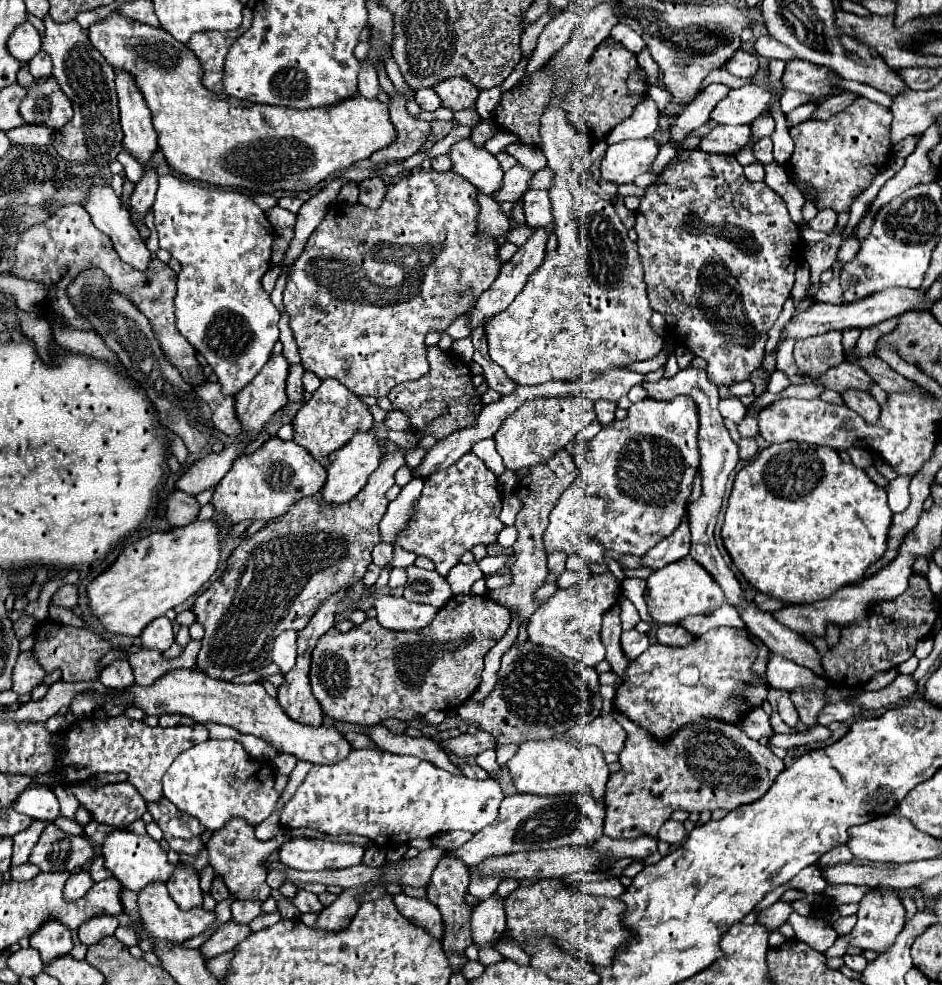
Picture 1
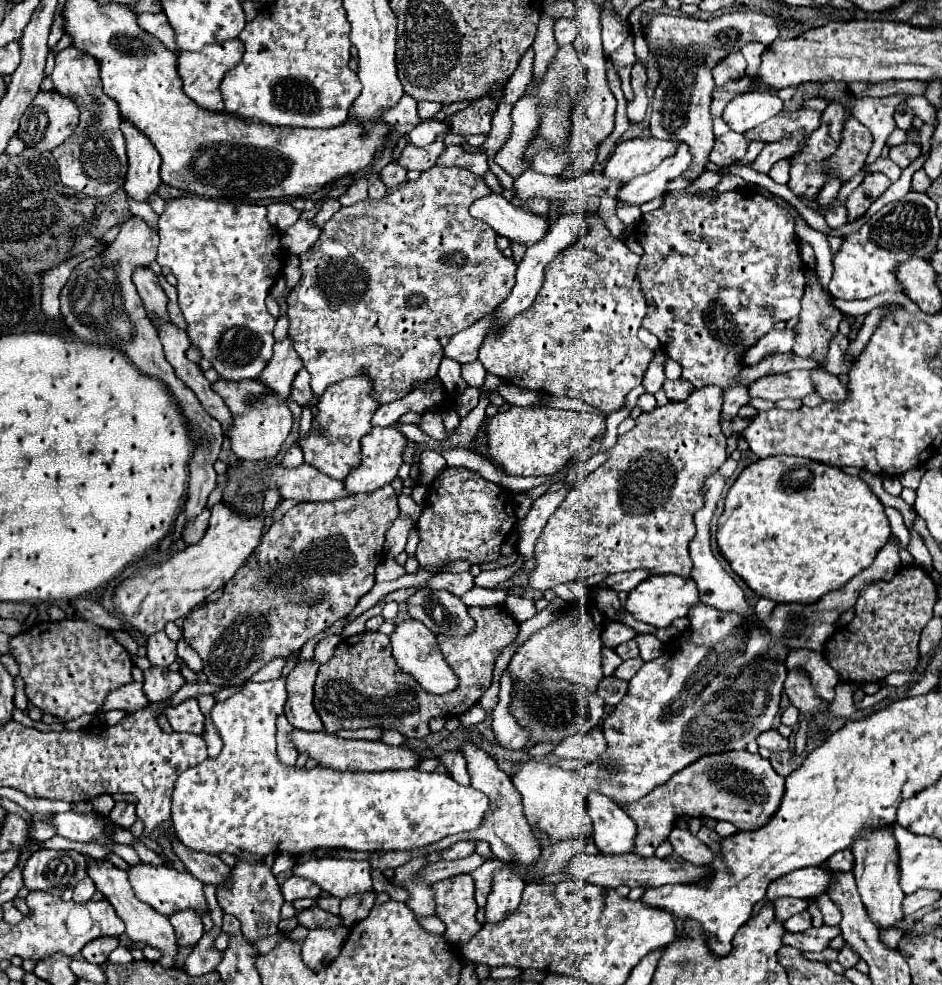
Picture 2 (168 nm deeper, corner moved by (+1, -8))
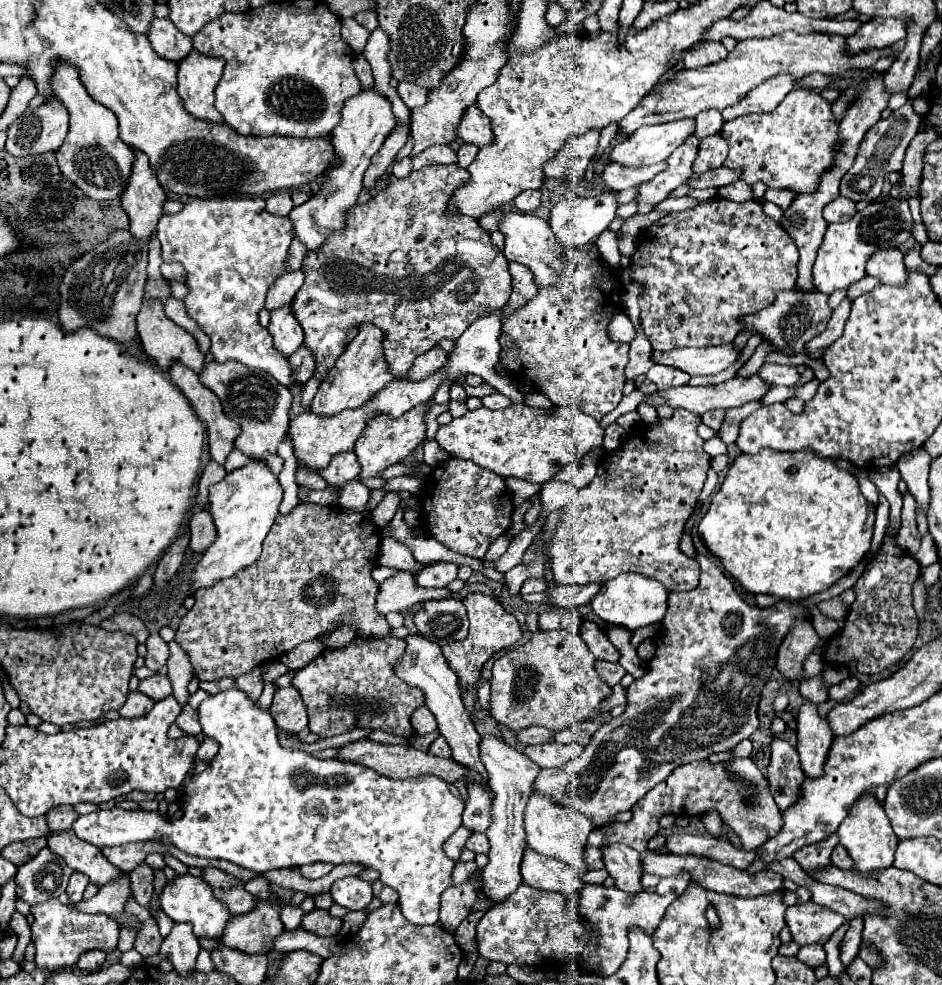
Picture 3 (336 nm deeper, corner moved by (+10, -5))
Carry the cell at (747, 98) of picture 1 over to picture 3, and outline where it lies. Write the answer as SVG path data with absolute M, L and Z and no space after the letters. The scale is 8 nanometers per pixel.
M778 74L776 78L770 78L768 82L760 84L752 92L748 92L736 106L724 108L722 118L724 118L724 122L728 122L738 116L772 112L792 88L794 88L794 78L788 74Z

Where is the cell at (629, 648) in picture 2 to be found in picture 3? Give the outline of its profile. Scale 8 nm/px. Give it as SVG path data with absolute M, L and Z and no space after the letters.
M584 620L580 634L596 658L608 660L608 662L618 662L618 658L620 658L618 648L608 640L608 636L602 632L602 628L596 622Z

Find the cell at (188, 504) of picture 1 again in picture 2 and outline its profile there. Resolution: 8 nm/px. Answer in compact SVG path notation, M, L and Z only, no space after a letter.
M205 509L199 517L195 517L193 521L187 521L185 525L185 531L183 531L183 541L187 545L193 545L193 543L199 543L205 535L205 529L209 527L209 517L211 517L211 511Z

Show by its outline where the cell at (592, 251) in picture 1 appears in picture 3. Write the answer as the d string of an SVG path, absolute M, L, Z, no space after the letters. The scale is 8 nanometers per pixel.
M588 242L582 248L568 250L564 254L564 274L560 274L556 286L538 286L538 294L516 308L508 318L502 320L502 334L506 334L512 342L508 350L500 352L500 362L506 374L518 382L532 382L540 392L544 392L554 406L576 406L584 414L600 420L604 414L612 412L622 400L624 388L624 368L628 364L630 344L614 342L608 336L608 324L614 318L620 306L620 298L624 294L624 286L620 280L620 270L606 264L598 248Z

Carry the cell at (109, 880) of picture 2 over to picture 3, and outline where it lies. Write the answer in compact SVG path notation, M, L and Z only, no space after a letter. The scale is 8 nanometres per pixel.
M72 830L60 832L60 834L50 834L48 836L48 846L58 856L62 856L64 862L72 870L86 874L90 878L90 882L96 884L98 888L102 888L104 884L108 884L112 880L118 880L122 876L122 870L116 868L114 864L110 864L102 856L100 848L80 840Z

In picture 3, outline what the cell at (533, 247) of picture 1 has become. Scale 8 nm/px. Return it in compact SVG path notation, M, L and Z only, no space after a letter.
M434 346L432 350L428 350L426 354L416 358L416 362L408 374L408 380L426 378L428 374L432 374L432 370L438 370L444 362L446 362L446 352L440 346Z

